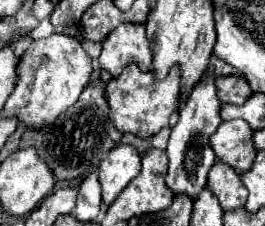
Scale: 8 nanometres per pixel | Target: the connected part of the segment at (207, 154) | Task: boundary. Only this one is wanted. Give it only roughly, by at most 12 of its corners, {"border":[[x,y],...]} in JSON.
{"border":[[214,77],[180,105],[166,187],[194,201],[216,161],[222,123]]}

